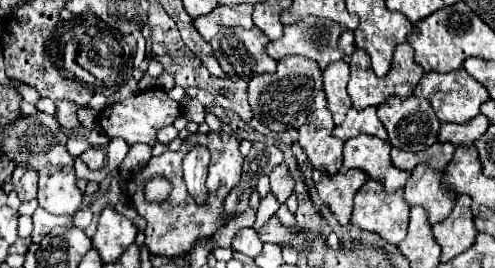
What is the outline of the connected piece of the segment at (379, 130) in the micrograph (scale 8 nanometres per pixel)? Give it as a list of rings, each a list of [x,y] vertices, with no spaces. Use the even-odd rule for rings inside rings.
[[[365,107],[361,111],[349,109],[345,121],[333,129],[333,135],[339,137],[339,139],[343,139],[343,141],[347,141],[351,137],[357,137],[361,133],[375,135],[379,139],[387,139],[387,131],[381,125],[375,107]]]

